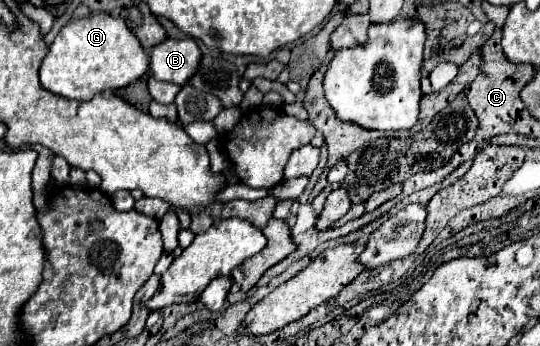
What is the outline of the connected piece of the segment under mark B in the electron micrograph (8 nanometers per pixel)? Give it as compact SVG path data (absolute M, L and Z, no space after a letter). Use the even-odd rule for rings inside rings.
M166 38L150 52L150 70L156 80L186 86L198 72L202 60L200 48L192 38L172 40Z

